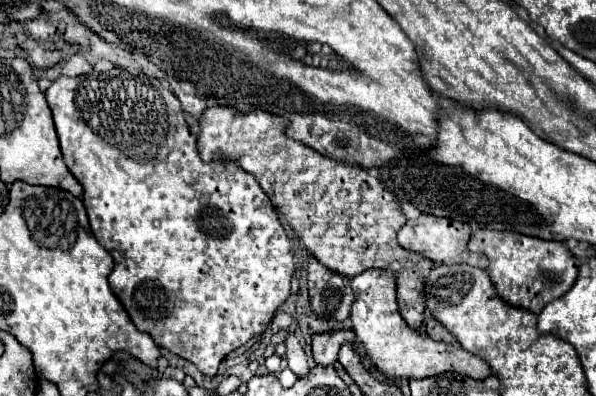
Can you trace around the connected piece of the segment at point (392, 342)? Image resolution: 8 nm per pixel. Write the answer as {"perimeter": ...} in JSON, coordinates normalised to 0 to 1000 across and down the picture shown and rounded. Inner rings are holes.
{"perimeter":[[[617,679],[607,684],[591,705],[594,730],[594,765],[587,785],[591,836],[597,841],[601,861],[614,881],[614,896],[621,902],[621,917],[628,932],[644,942],[654,957],[715,957],[738,942],[772,942],[785,947],[792,957],[815,957],[826,937],[815,912],[805,902],[785,891],[768,866],[735,866],[725,861],[718,846],[705,846],[701,836],[688,831],[681,811],[671,801],[668,770],[664,770],[664,720],[661,699],[638,679]]]}

